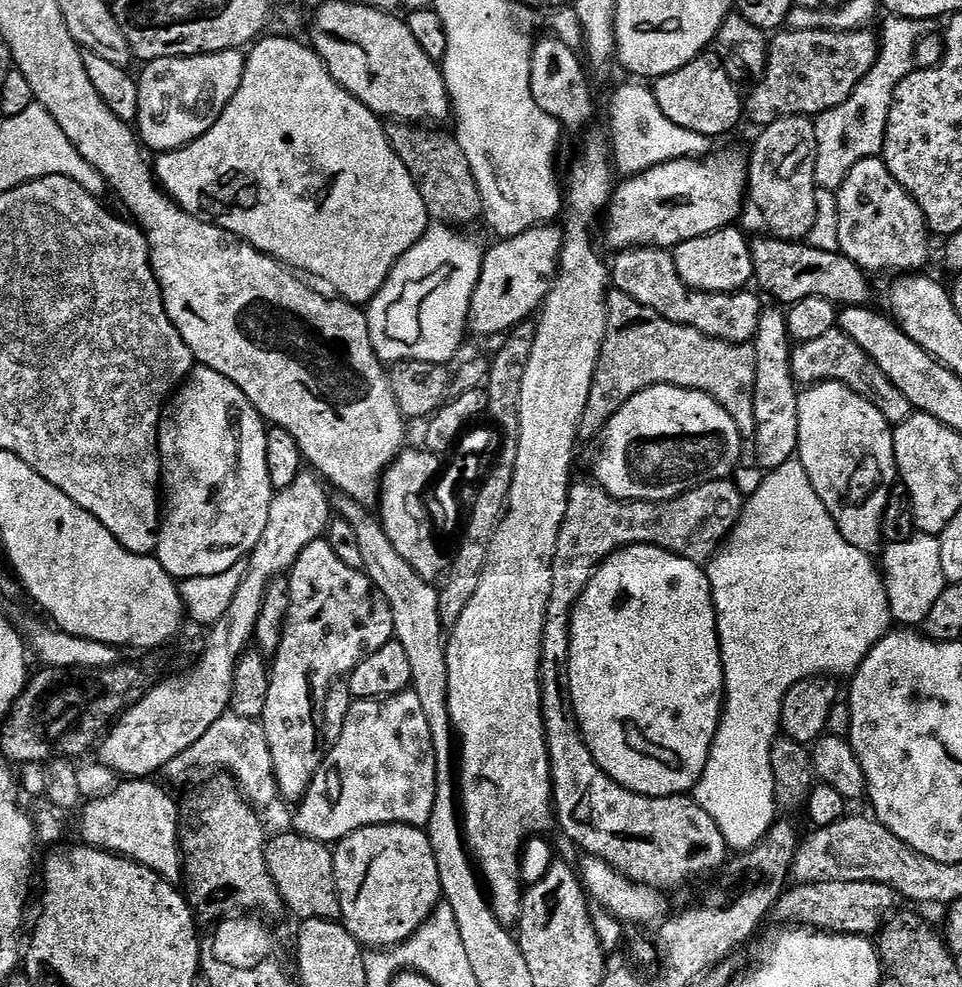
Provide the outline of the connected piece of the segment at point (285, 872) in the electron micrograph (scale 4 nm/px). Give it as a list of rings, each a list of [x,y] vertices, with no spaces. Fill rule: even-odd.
[[[295,830],[284,832],[264,845],[266,866],[278,894],[284,899],[284,907],[297,916],[297,921],[340,920],[340,899],[334,874],[334,852],[329,845],[301,836]]]

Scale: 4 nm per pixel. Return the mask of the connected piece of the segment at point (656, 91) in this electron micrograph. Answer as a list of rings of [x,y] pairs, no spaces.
[[[701,54],[678,70],[655,77],[651,89],[654,98],[658,98],[662,114],[666,114],[674,126],[682,126],[682,130],[690,130],[694,134],[717,138],[734,131],[740,116],[742,120],[742,92],[740,96],[731,74],[718,61],[707,60],[706,57]]]

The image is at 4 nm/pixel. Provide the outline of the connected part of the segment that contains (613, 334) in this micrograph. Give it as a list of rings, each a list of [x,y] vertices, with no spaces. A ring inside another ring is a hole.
[[[608,293],[608,325],[600,346],[590,398],[582,414],[579,439],[595,441],[604,427],[638,394],[659,384],[689,388],[714,398],[734,418],[741,441],[755,437],[754,382],[756,381],[756,350],[751,343],[731,344],[702,334],[690,326],[670,322],[654,310],[634,302],[626,294]]]

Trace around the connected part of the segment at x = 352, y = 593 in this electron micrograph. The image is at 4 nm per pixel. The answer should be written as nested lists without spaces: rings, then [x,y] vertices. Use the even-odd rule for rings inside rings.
[[[327,539],[310,542],[310,546],[306,546],[306,550],[298,554],[288,581],[290,610],[286,614],[282,642],[270,664],[270,694],[266,694],[262,723],[266,730],[266,742],[270,742],[270,754],[274,758],[276,791],[283,799],[285,796],[288,800],[299,802],[307,794],[310,782],[325,757],[320,726],[330,686],[347,677],[354,665],[364,659],[366,650],[373,652],[386,646],[386,642],[393,639],[394,633],[392,611],[382,590],[376,588],[376,583],[363,570],[346,566],[346,562],[342,562],[342,558],[338,558],[338,554],[330,550]]]

